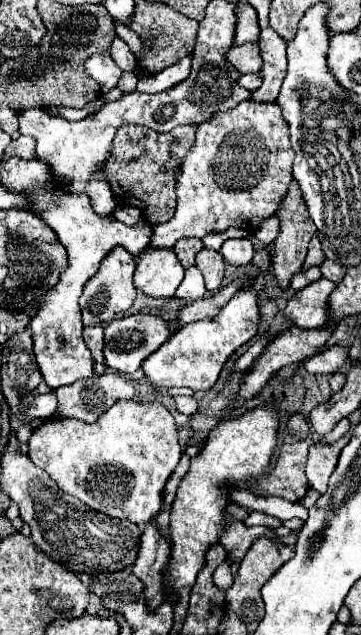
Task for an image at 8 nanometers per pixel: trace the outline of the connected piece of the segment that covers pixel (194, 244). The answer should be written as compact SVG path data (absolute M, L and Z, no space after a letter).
M182 238L182 240L178 240L178 244L174 246L174 250L176 250L176 254L178 254L178 258L180 258L180 264L184 266L184 268L190 268L192 264L194 264L194 256L196 256L196 252L200 252L204 248L204 244L202 244L202 240L198 240L198 238Z

